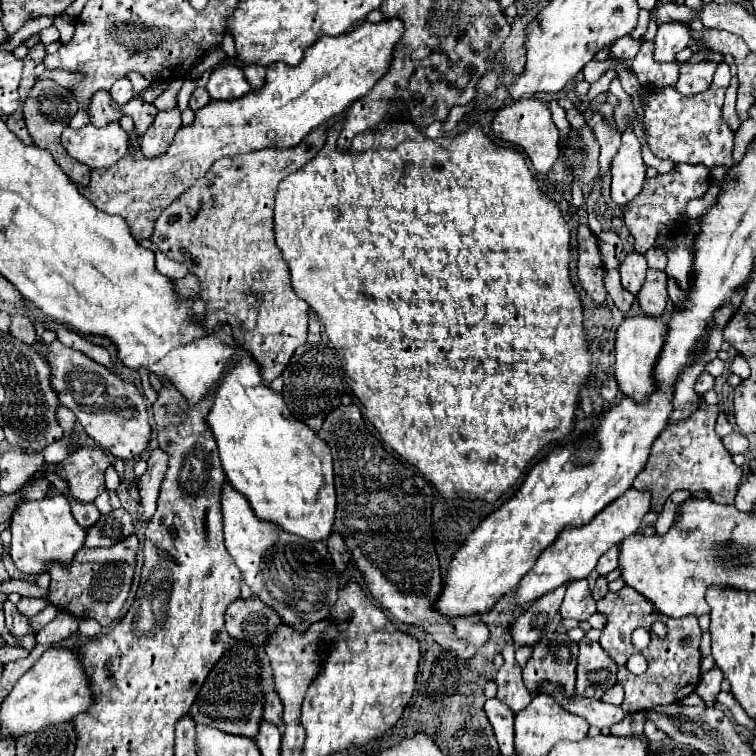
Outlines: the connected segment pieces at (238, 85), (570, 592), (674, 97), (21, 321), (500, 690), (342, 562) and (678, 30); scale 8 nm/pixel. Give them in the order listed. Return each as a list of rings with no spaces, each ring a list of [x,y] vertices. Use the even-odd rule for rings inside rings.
[[[235,64],[213,70],[205,88],[211,100],[237,100],[243,98],[247,90],[251,90],[249,82],[243,76],[243,70]]]
[[[587,580],[569,582],[561,604],[561,616],[573,620],[587,620],[591,614],[595,614],[595,600],[589,592]]]
[[[721,62],[717,66],[713,84],[707,92],[695,96],[683,96],[675,88],[657,88],[649,94],[645,104],[645,124],[647,124],[647,140],[649,148],[657,158],[685,162],[685,164],[725,164],[733,166],[731,150],[733,150],[733,132],[721,118],[725,90],[729,86],[731,74],[729,66]]]
[[[11,314],[9,334],[15,336],[17,340],[25,342],[25,344],[35,344],[35,340],[37,340],[37,334],[35,334],[33,322],[31,322],[29,318],[25,318],[23,314]]]
[[[514,643],[504,646],[502,651],[504,664],[495,676],[495,684],[497,684],[497,698],[517,714],[519,710],[527,708],[533,698],[521,680],[521,666],[515,660],[515,651]]]
[[[333,532],[333,534],[329,536],[329,540],[327,540],[327,548],[329,548],[329,554],[331,554],[331,558],[333,558],[335,568],[337,568],[339,572],[343,572],[343,570],[347,568],[349,560],[351,560],[351,554],[347,552],[345,542],[343,542],[343,538],[341,538],[337,532]]]
[[[669,22],[659,26],[655,42],[653,42],[655,62],[675,62],[675,56],[687,48],[689,38],[691,38],[689,28],[679,22]]]

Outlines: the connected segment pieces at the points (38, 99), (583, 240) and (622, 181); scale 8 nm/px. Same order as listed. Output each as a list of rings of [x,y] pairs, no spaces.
[[[37,80],[35,86],[31,88],[31,92],[29,92],[25,104],[23,104],[23,116],[25,116],[27,130],[29,130],[31,138],[33,138],[33,144],[39,146],[39,148],[49,150],[49,152],[53,154],[55,162],[63,168],[63,172],[65,172],[77,186],[87,186],[89,176],[91,176],[89,166],[83,166],[81,162],[73,160],[73,158],[65,152],[65,148],[61,146],[61,132],[63,132],[63,128],[69,126],[69,120],[71,120],[71,118],[77,114],[77,110],[79,110],[77,100],[71,98],[71,96],[73,96],[73,94],[71,94],[67,88],[59,86],[59,84],[53,82],[53,80]]]
[[[585,224],[579,226],[577,242],[579,242],[579,250],[577,250],[579,252],[579,262],[577,262],[579,284],[597,304],[603,304],[605,296],[607,296],[607,290],[603,286],[605,266],[603,266],[603,260],[599,254],[597,238],[589,230],[589,226],[585,226]]]
[[[625,122],[625,132],[621,136],[621,148],[611,164],[611,198],[615,204],[625,206],[643,188],[645,162],[641,158],[641,146],[633,132],[633,122]]]

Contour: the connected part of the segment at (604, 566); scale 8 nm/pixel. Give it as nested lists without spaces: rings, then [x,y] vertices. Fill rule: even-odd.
[[[613,546],[611,550],[607,550],[607,552],[599,558],[599,562],[597,562],[597,574],[605,576],[605,574],[609,574],[611,570],[615,570],[617,566],[619,566],[619,546]]]

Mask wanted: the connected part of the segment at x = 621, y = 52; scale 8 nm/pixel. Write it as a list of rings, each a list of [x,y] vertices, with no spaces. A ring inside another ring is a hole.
[[[623,36],[611,46],[613,58],[635,58],[637,52],[639,52],[639,42],[633,40],[631,36]]]

